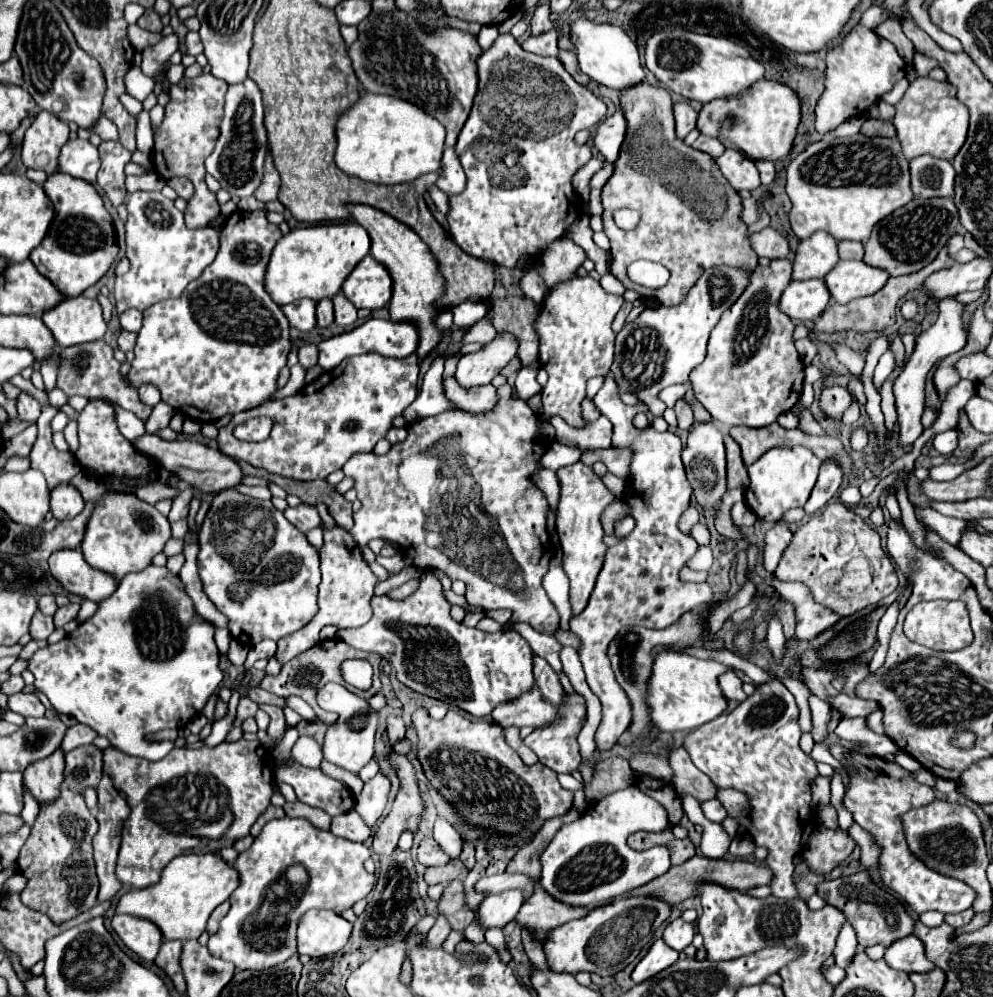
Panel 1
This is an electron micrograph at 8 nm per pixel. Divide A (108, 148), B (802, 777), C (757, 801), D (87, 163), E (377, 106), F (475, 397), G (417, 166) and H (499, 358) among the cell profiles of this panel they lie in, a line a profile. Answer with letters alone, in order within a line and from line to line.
A
B C
D
E G
F
H

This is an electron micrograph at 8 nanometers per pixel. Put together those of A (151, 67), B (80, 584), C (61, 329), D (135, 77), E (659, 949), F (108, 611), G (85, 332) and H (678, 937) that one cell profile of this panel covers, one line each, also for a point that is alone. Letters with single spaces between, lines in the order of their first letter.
A
B
C G
D
E
F
H

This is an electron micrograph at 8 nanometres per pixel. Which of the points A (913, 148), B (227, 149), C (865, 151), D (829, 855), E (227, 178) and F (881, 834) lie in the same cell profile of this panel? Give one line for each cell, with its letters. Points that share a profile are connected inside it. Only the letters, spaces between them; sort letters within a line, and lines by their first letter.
A
B E
C
D
F

